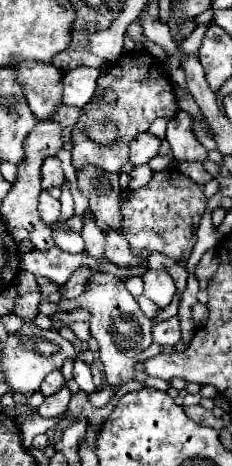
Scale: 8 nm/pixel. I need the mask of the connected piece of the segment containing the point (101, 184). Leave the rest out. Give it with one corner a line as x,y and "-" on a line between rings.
83,166
83,170
77,170
77,186
79,192
89,200
97,226
113,228
113,216
121,216
119,174
107,174
105,170
95,170
95,166

